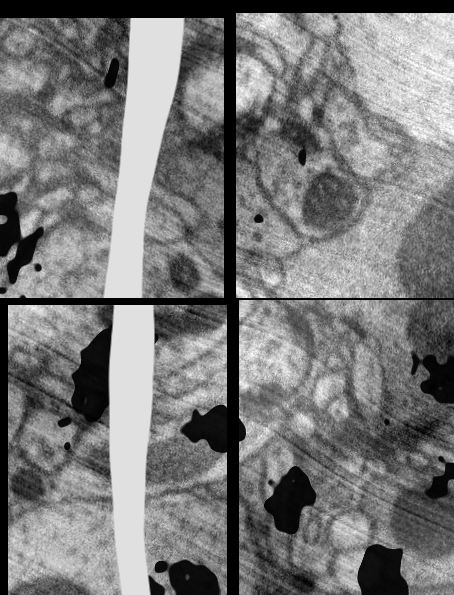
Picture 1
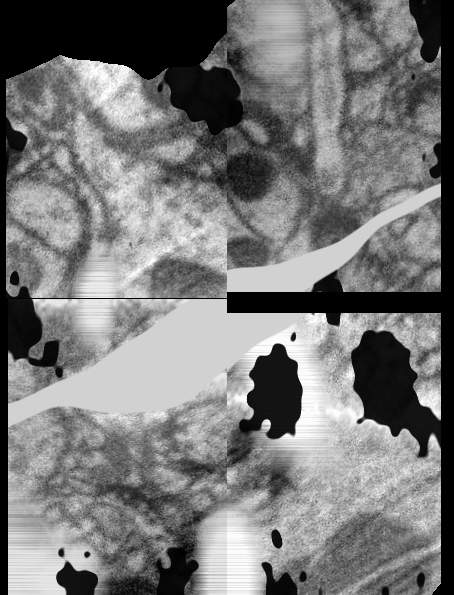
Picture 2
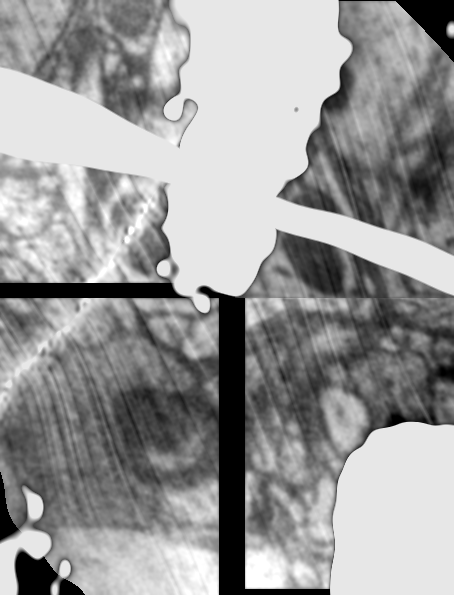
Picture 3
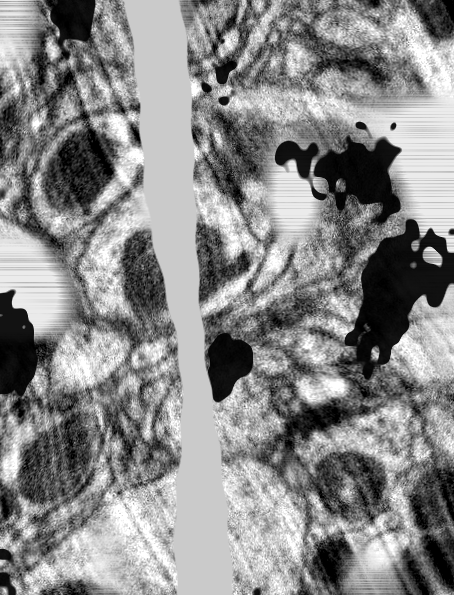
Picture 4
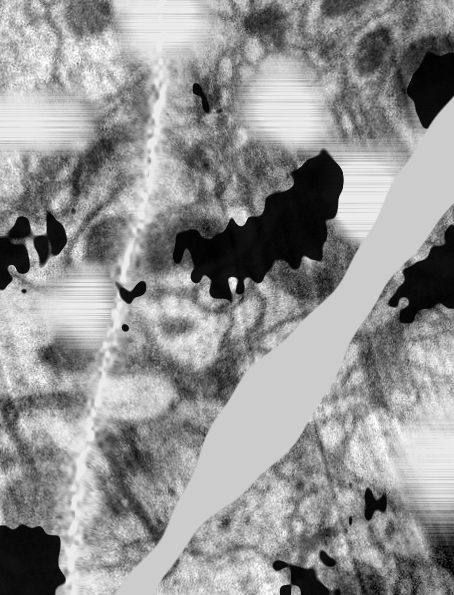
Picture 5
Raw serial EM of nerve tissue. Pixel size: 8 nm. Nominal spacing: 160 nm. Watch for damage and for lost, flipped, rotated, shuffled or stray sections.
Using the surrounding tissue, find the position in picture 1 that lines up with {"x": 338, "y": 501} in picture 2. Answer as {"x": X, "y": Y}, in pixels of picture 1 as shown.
{"x": 392, "y": 264}

